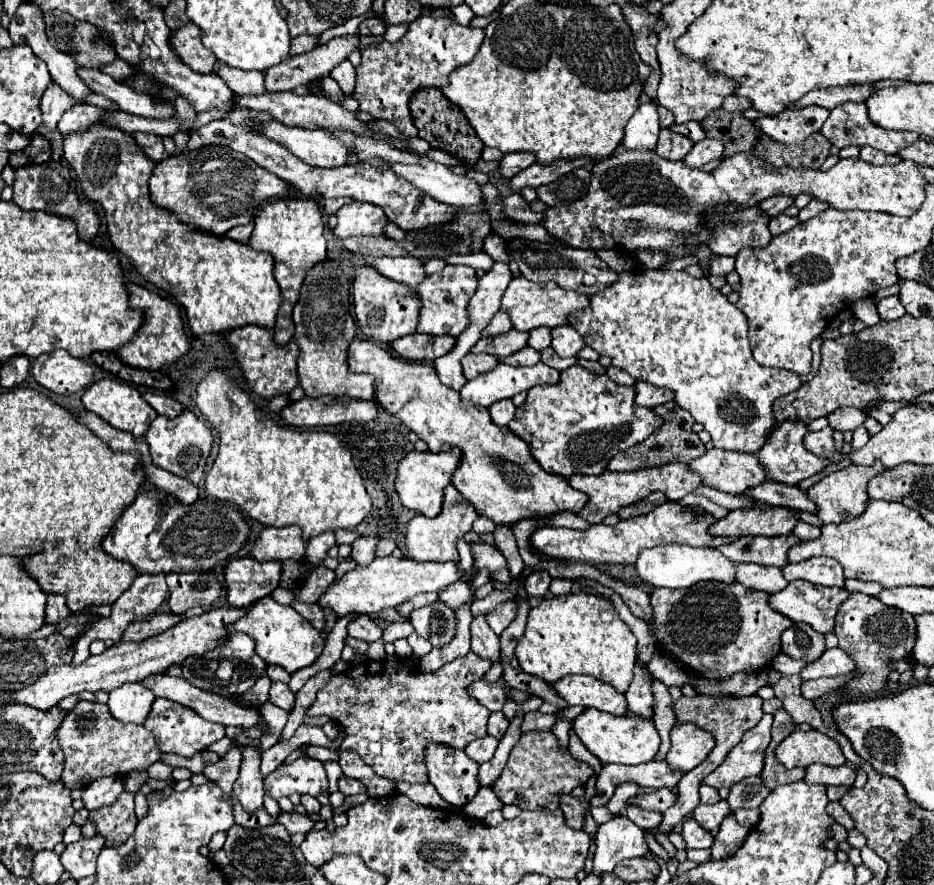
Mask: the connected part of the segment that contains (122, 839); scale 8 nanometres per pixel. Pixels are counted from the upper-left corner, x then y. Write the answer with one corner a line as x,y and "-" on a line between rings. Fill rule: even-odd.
124,791
114,805
90,811
88,821
96,825
96,835
106,839
106,847
126,843
138,823
134,815
134,795

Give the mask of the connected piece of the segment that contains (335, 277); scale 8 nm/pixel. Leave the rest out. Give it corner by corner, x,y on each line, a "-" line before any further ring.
324,261
308,271
300,299
294,307
294,341
300,347
298,355
298,379
306,397
354,397
360,401
374,399
372,375
356,375
346,365
346,349
356,335
354,321
350,317
350,279
338,267
338,263

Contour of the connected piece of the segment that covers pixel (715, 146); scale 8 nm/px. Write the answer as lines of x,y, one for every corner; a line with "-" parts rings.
704,139
700,143
694,143
692,151
682,159
690,169
700,169
704,163
708,161
714,161
714,159
720,159
722,157
722,141
716,141
716,139

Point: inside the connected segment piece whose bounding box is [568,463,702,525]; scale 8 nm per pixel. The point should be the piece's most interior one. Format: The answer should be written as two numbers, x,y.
607,492

